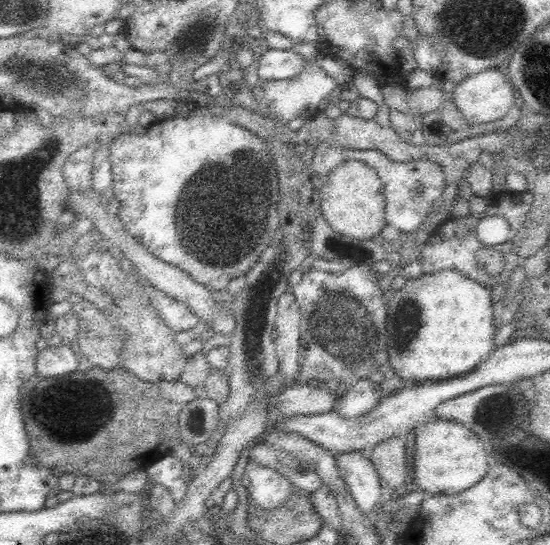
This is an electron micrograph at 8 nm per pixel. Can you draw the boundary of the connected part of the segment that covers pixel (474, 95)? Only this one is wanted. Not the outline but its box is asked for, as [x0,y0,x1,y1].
[450,68,516,128]

